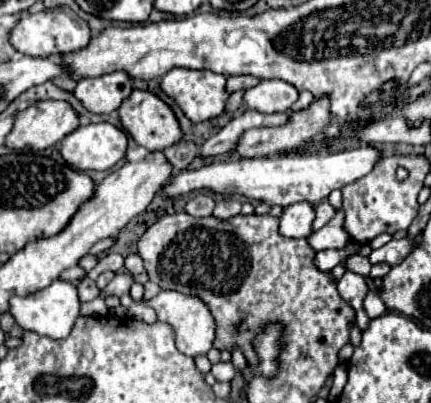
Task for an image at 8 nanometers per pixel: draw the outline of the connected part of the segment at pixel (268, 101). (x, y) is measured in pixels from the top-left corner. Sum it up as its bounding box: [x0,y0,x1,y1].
[244,79,296,113]

